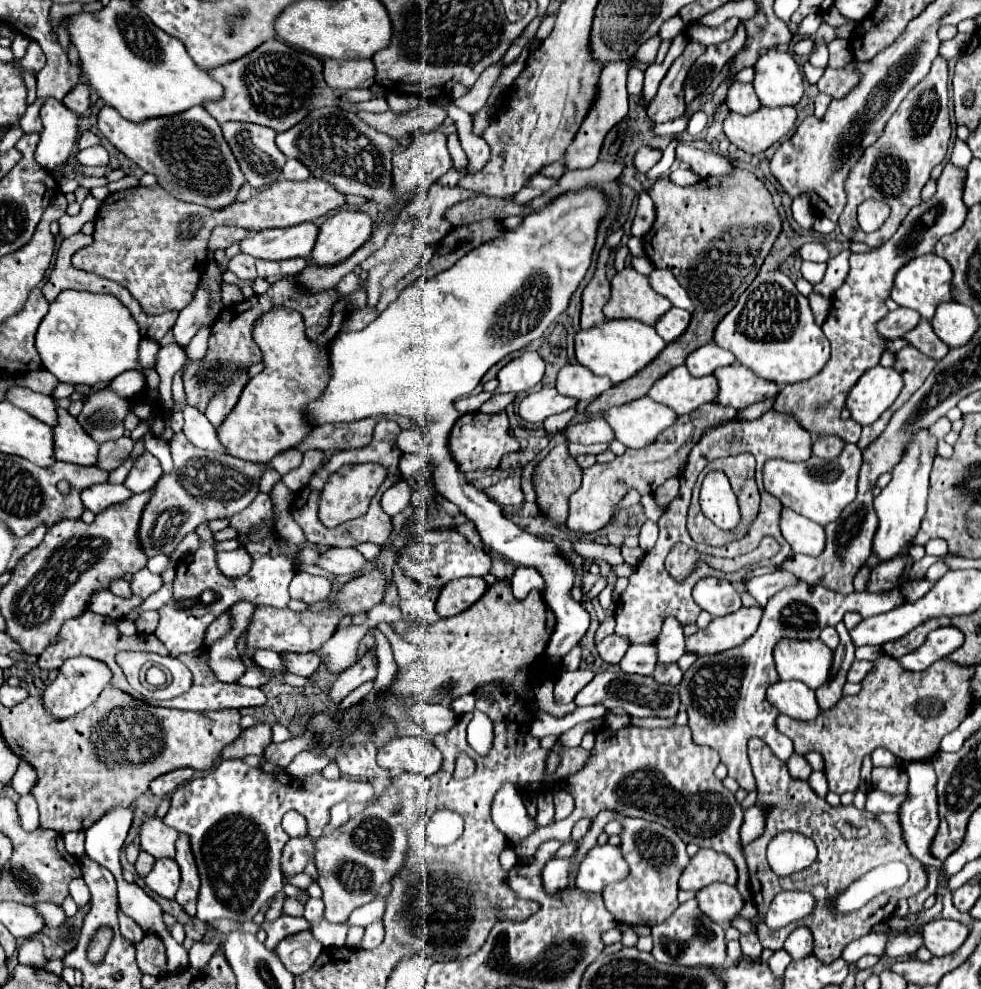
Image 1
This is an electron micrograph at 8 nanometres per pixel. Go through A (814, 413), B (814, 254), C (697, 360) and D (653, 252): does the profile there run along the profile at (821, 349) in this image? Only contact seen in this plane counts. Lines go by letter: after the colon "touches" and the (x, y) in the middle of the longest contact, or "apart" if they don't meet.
A: touches (825, 363)
B: apart
C: touches (727, 350)
D: touches (733, 307)

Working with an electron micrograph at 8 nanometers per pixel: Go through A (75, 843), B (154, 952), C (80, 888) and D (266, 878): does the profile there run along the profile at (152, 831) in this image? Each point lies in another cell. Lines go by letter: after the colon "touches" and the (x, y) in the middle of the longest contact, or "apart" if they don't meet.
A: apart
B: apart
C: apart
D: touches (170, 826)

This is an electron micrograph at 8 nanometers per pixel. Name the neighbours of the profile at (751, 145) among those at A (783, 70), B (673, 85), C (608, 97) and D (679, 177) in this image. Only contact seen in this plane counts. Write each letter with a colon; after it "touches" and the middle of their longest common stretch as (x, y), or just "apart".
A: touches (778, 106)
B: apart
C: apart
D: apart

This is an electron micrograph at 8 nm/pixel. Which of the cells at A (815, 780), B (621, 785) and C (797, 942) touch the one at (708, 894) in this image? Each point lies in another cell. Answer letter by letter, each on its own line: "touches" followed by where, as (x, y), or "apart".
A: apart
B: touches (739, 893)
C: apart

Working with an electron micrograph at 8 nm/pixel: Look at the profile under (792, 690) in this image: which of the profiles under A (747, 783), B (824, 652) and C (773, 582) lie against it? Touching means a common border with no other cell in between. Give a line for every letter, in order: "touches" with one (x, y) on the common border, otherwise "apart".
A: touches (770, 701)
B: touches (801, 682)
C: apart

